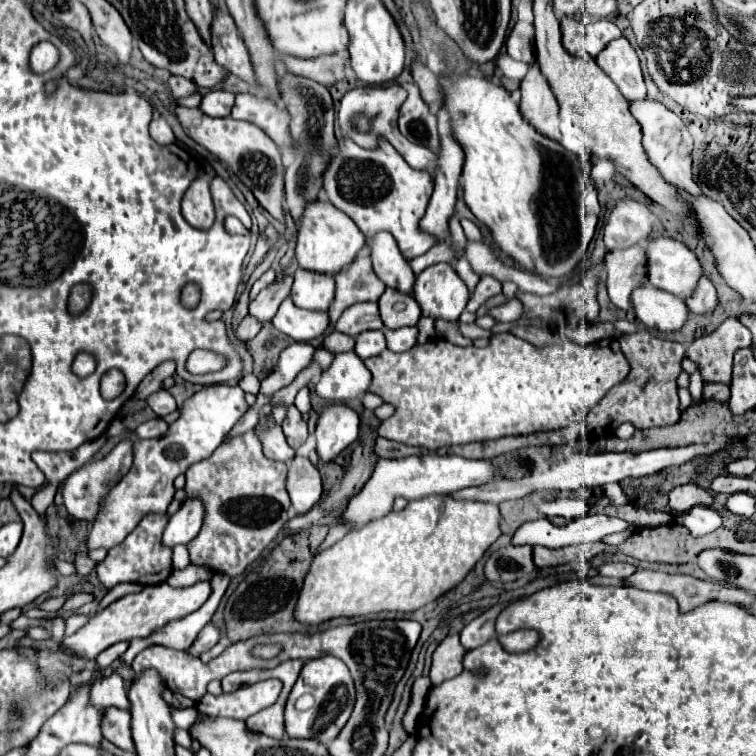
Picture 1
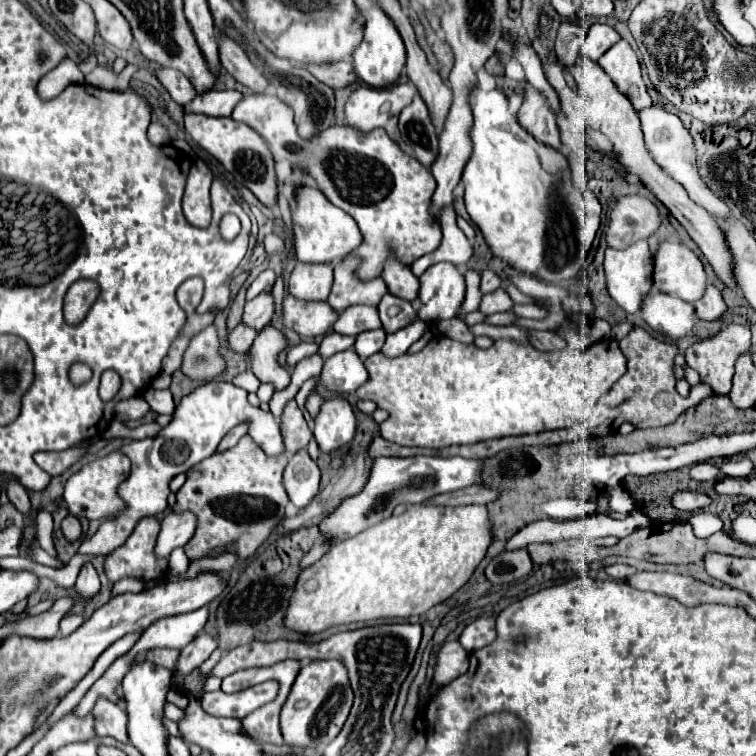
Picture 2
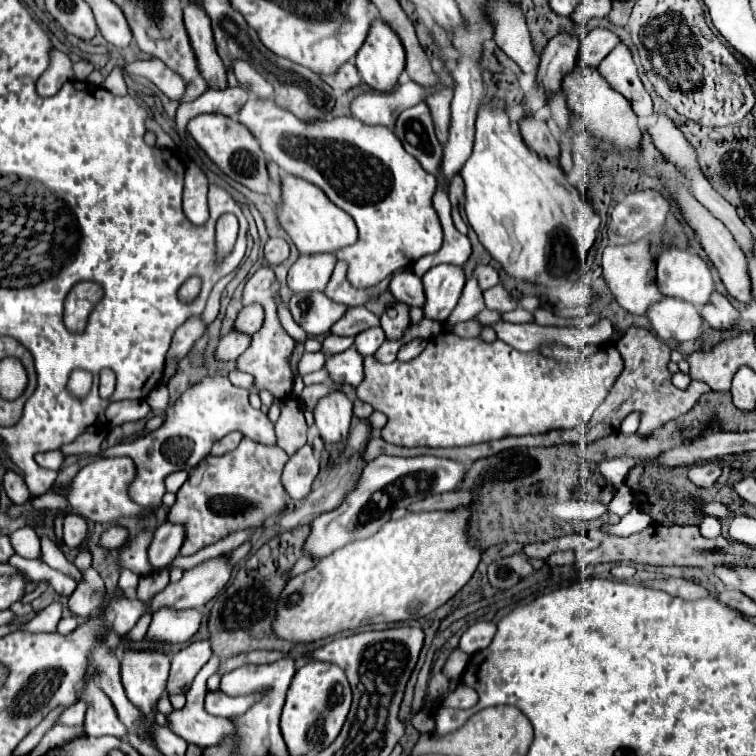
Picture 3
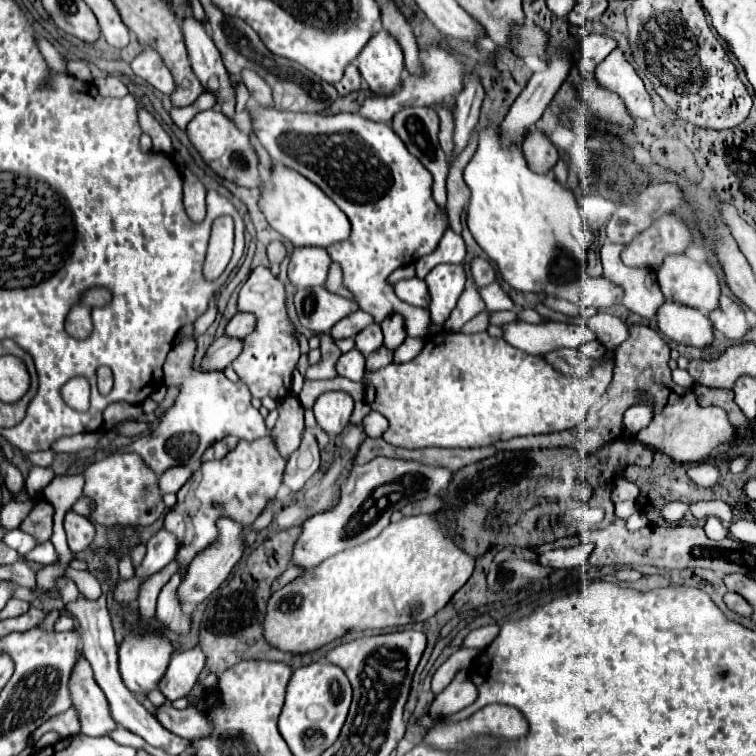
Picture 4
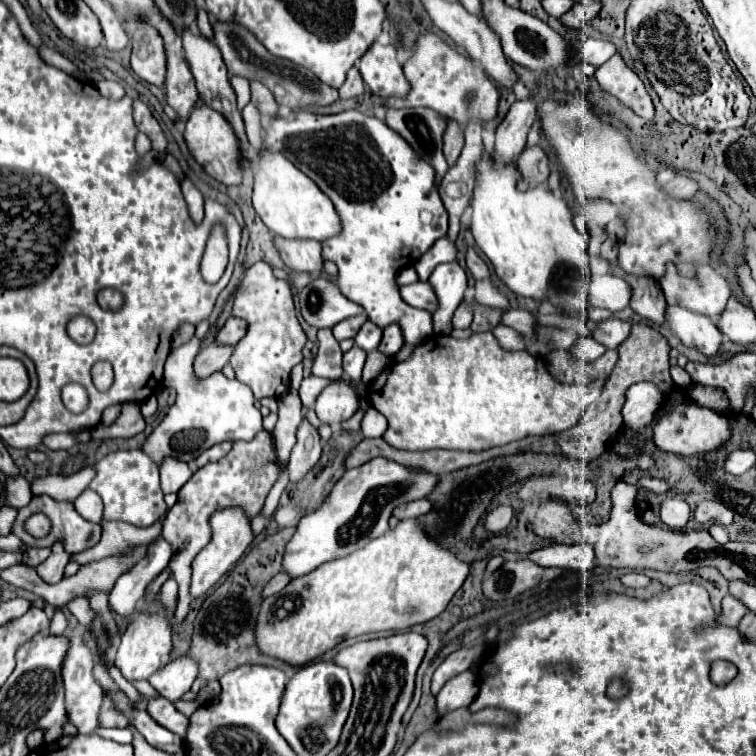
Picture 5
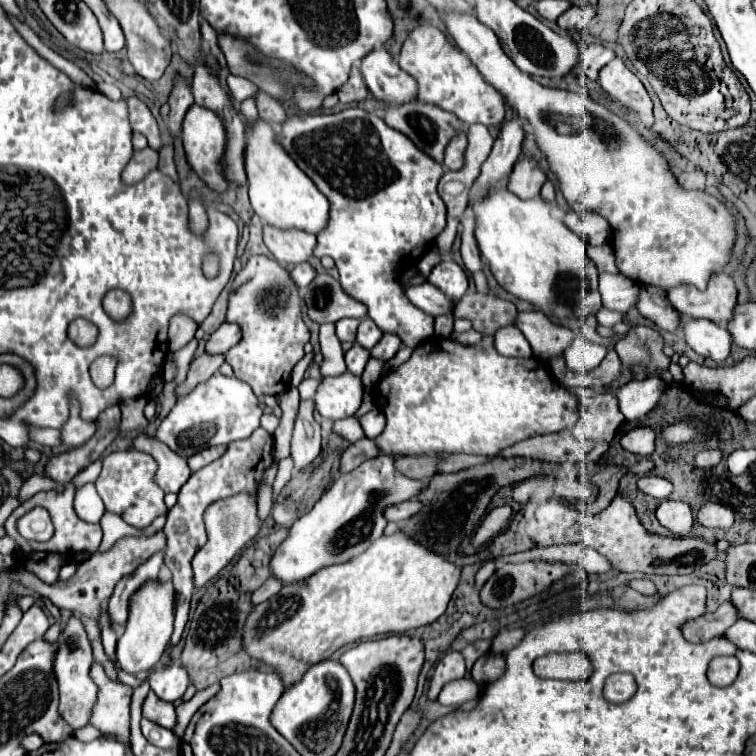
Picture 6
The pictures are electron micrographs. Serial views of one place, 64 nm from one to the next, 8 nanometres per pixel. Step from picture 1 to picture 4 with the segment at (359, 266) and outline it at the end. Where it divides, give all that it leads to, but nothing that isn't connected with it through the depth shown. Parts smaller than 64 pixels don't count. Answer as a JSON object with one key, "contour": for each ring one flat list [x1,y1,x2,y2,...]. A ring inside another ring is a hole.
{"contour":[[332,262,332,268,330,268,328,280,326,280,326,288,332,293,354,300,353,295,344,287,344,282,342,282,342,268,340,268,338,262],[414,265,403,266,391,273,390,278,388,278,388,282,394,285,394,282,396,282,396,280,400,280,400,278,412,278,415,275]]}

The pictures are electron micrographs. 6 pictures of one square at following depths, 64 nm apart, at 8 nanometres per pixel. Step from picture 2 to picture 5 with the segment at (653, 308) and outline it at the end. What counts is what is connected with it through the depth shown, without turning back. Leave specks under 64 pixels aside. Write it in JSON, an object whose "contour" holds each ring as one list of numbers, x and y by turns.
{"contour":[[666,306,666,324,682,344,706,356,714,356,720,348,722,334,708,316,680,306]]}

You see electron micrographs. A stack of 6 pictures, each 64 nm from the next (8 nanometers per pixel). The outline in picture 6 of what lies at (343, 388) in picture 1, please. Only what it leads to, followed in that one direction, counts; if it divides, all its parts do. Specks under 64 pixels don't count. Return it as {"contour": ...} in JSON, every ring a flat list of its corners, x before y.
{"contour":[[354,344,354,346,344,354,344,358,346,358,346,368,348,368,348,372,352,372,354,376,362,376,362,370,364,370,364,366,366,366,366,360,370,358,370,352,364,350,364,348,360,348,360,344]]}

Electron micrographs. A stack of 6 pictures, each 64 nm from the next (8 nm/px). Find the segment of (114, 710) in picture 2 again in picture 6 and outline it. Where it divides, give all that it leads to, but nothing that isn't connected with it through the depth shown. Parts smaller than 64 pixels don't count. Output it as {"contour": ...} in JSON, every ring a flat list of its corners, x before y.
{"contour":[[72,616,68,620,68,624,64,626,64,632,58,638,58,652,56,652,56,678,60,684,60,714,64,716,64,720,74,728,84,728,90,724,90,716,92,716,92,708,96,704,96,694,98,694,98,686,92,682,90,678,90,668,94,664,92,658,92,646,90,640,86,636,86,630,82,626,82,622]]}

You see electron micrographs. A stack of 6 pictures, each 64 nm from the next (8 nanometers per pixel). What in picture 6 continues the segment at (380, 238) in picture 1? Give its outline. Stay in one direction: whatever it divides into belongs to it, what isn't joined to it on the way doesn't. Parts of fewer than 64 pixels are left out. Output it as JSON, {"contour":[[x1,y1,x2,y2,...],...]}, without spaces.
{"contour":[[430,282,408,286,404,294,416,308,428,312,430,316,438,316,440,312,444,312,444,308,448,308,448,300,444,300,444,296,440,296,440,290]]}

